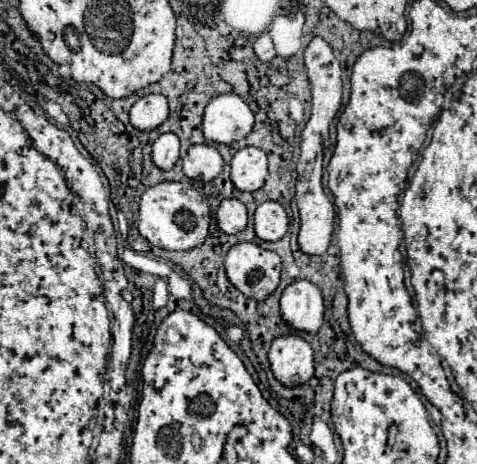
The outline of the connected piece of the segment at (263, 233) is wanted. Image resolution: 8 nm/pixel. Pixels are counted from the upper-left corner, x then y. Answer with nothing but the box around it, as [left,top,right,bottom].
[255,201,287,241]

